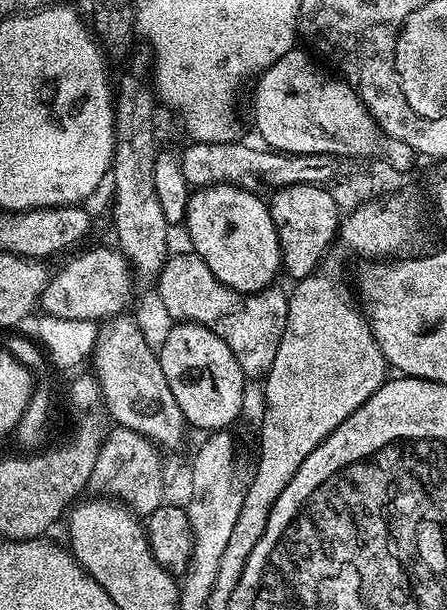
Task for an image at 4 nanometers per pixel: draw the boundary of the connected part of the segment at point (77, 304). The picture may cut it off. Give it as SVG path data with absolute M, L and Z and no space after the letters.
M113 246L110 247L94 247L91 251L86 251L83 255L68 260L58 272L56 270L53 272L49 283L46 284L46 293L40 300L45 314L55 315L56 317L72 317L73 319L105 321L123 314L127 310L126 306L130 302L131 304L135 302L135 272L132 270L132 264L121 251Z

